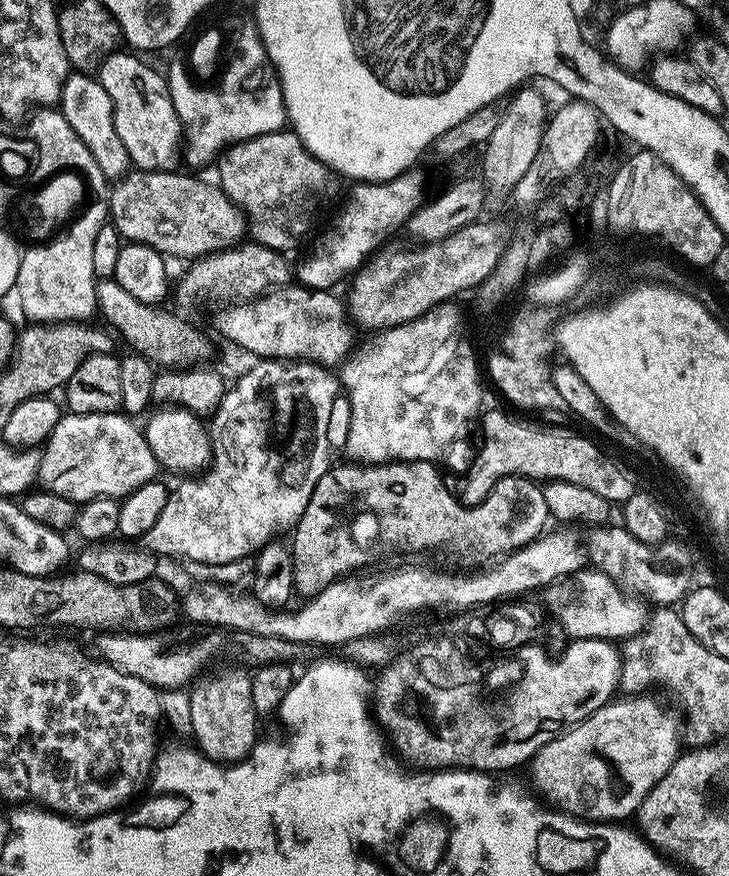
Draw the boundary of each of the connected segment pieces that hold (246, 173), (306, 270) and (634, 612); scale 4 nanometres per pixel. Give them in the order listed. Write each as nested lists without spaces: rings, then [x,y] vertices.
[[[291,130],[241,140],[227,149],[227,156],[228,160],[219,161],[218,187],[243,212],[247,235],[257,244],[292,254],[327,214],[340,188],[337,173],[323,164]]]
[[[408,169],[393,180],[353,183],[334,228],[319,238],[310,258],[302,267],[297,267],[297,281],[311,290],[329,291],[378,249],[394,230],[401,229],[425,199],[424,174],[418,169]]]
[[[581,570],[571,577],[572,601],[560,612],[560,624],[564,627],[564,632],[568,635],[569,641],[574,640],[610,640],[613,642],[623,642],[639,636],[646,627],[646,616],[644,620],[645,601],[640,596],[629,591],[625,591],[615,581],[608,577],[601,570],[588,572]]]

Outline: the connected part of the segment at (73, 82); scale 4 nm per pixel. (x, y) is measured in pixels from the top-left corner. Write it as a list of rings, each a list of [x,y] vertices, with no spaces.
[[[78,71],[69,74],[64,83],[64,93],[60,96],[58,110],[66,118],[66,122],[74,126],[74,134],[78,134],[78,138],[82,138],[86,146],[90,146],[90,154],[94,154],[104,173],[124,174],[129,171],[128,151],[126,146],[122,146],[122,138],[118,138],[114,130],[110,94],[106,94],[95,75]]]

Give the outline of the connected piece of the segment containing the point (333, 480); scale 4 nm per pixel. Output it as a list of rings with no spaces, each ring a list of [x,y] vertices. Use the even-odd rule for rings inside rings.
[[[401,460],[390,464],[365,464],[363,462],[347,462],[348,464],[337,463],[329,468],[326,474],[322,474],[322,478],[318,478],[318,486],[314,486],[314,494],[310,494],[310,502],[306,502],[306,510],[302,514],[302,518],[297,522],[294,531],[291,533],[292,540],[290,544],[293,549],[298,550],[298,579],[295,582],[295,591],[297,593],[304,592],[308,588],[307,595],[309,597],[317,596],[322,590],[326,590],[326,586],[330,586],[333,582],[332,576],[326,576],[326,566],[324,559],[328,552],[332,552],[332,572],[340,572],[345,577],[355,573],[357,570],[364,570],[367,564],[372,564],[375,560],[380,560],[383,556],[416,556],[419,552],[445,552],[452,560],[457,560],[461,564],[461,569],[472,570],[477,566],[487,565],[489,562],[499,561],[508,555],[509,552],[515,552],[517,548],[524,548],[532,540],[542,535],[549,527],[550,517],[548,507],[546,506],[546,498],[544,497],[543,487],[539,483],[533,482],[523,476],[507,476],[502,478],[492,487],[491,494],[480,504],[470,504],[465,506],[459,499],[452,497],[452,492],[446,485],[442,484],[442,480],[436,473],[437,465],[432,462],[421,462],[419,460]],[[332,532],[336,532],[336,536],[340,536],[340,540],[352,540],[352,544],[344,544],[344,548],[340,548],[340,544],[336,544],[336,548],[332,548],[332,544],[327,544],[328,540],[332,540]]]

